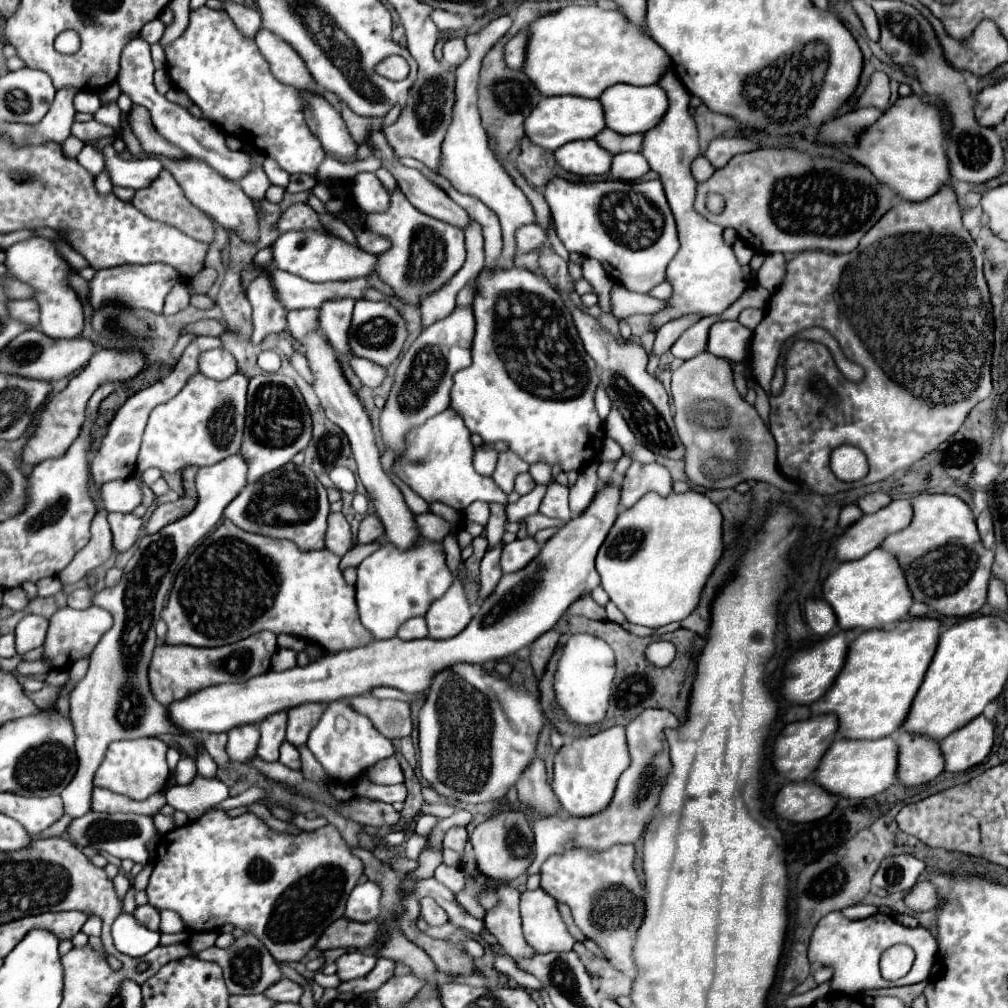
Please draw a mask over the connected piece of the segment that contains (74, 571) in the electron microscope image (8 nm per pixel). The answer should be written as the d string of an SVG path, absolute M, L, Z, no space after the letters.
M102 508L92 520L90 542L74 556L70 566L58 574L62 584L76 584L90 570L98 568L112 556L112 532L108 526L108 512Z

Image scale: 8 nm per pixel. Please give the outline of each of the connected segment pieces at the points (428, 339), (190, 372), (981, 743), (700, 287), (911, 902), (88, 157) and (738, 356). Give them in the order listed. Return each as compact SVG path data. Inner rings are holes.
M456 308L448 318L426 328L400 358L390 396L380 414L380 434L386 450L394 450L396 460L406 450L406 432L424 424L430 416L450 408L450 388L454 372L470 366L470 346L474 336L472 308Z
M196 336L188 348L184 350L182 358L178 360L178 364L172 368L172 371L164 380L152 384L150 388L144 388L140 392L136 392L134 396L130 396L120 408L118 412L114 414L112 422L108 424L108 430L106 430L106 436L102 438L102 444L98 448L98 452L92 456L92 462L90 462L90 476L92 476L92 482L94 482L94 488L98 492L98 488L102 488L102 484L110 482L110 480L126 480L134 474L136 470L136 458L138 458L138 450L140 450L140 442L142 442L142 432L144 432L144 426L146 426L146 420L148 420L148 414L158 406L158 404L164 404L168 400L172 400L182 388L184 384L188 382L190 376L194 376L198 372L198 356L200 352L204 350L210 350L210 348L218 348L222 346L220 344L220 338L210 338L210 336Z
M984 716L974 718L964 728L952 732L940 742L946 760L946 772L964 772L980 764L992 750L994 724Z
M668 68L660 76L658 86L662 86L662 90L668 96L668 110L658 126L654 126L650 132L642 134L644 142L642 142L640 152L646 156L650 168L654 172L658 172L658 176L660 176L668 204L676 218L678 238L680 238L680 250L674 256L674 260L668 264L668 270L666 270L666 280L672 284L674 294L668 300L668 308L654 316L654 324L662 326L662 324L666 324L682 314L690 314L690 312L698 312L702 316L716 316L716 314L724 312L734 300L740 298L740 294L746 288L750 288L754 284L756 272L750 266L740 266L736 262L732 248L726 246L722 240L724 228L708 222L702 214L698 214L694 210L696 182L690 174L690 164L696 156L700 156L700 148L698 148L696 124L688 112L690 92L676 78L672 68Z
M920 880L906 896L904 896L904 904L914 910L914 912L926 912L936 908L938 904L938 896L936 896L936 888L934 884Z
M84 144L84 148L80 150L80 154L76 156L76 160L86 168L90 170L94 176L102 172L104 168L104 154L94 146L94 144Z
M738 320L716 322L710 328L708 352L712 352L714 356L724 356L730 362L738 362L746 358L750 338L752 338L752 332L744 328Z

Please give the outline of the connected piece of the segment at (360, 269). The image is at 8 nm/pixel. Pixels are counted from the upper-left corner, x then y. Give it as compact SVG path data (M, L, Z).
M286 232L272 244L272 264L280 270L296 274L310 282L332 282L362 278L374 270L376 256L362 248L350 246L338 236L324 236L320 232Z

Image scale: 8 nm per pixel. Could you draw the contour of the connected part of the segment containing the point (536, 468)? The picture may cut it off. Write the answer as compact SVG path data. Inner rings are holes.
M538 462L538 464L532 464L528 474L532 476L532 480L536 484L550 484L552 482L552 474L550 474L550 466L546 462Z

